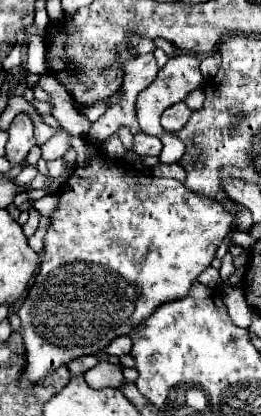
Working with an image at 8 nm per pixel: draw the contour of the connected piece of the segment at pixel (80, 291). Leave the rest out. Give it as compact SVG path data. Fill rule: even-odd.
M87 142L87 164L83 166L75 166L73 174L69 176L69 180L61 186L59 192L59 202L57 208L49 214L49 228L45 234L45 248L41 254L41 266L39 266L39 274L35 276L35 284L31 286L25 302L19 308L19 318L23 324L23 340L25 340L25 360L27 366L23 370L23 378L21 378L21 388L29 388L33 386L39 378L51 374L53 370L57 370L59 366L67 364L73 358L85 356L85 354L99 354L105 350L105 346L123 334L129 334L135 326L139 326L147 316L151 316L155 312L157 306L161 306L163 302L171 302L177 298L185 298L189 294L189 288L193 284L193 280L197 280L197 276L213 262L217 248L221 246L221 242L229 236L231 226L233 226L233 214L229 214L229 210L225 210L225 206L217 206L217 202L213 202L211 198L205 198L201 194L193 194L183 182L179 180L171 180L171 178L155 178L153 174L143 174L141 170L137 170L133 164L129 164L127 160L113 160L109 158L101 146L93 146L93 142Z

